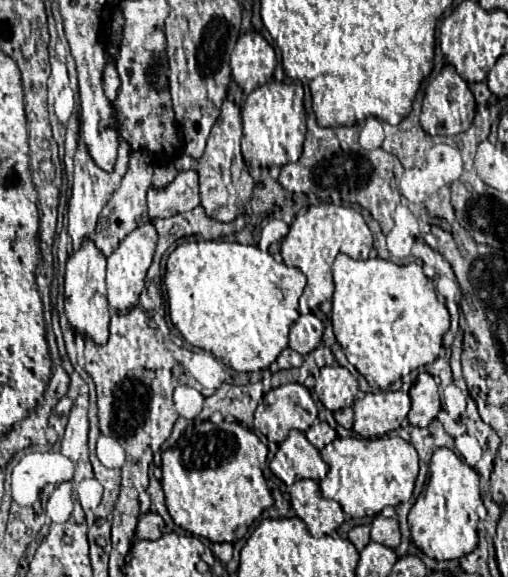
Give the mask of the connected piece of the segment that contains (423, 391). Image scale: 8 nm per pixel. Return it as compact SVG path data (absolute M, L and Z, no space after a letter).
M422 372L410 388L412 408L408 414L410 424L414 426L428 426L440 412L440 394L434 378L428 372Z

